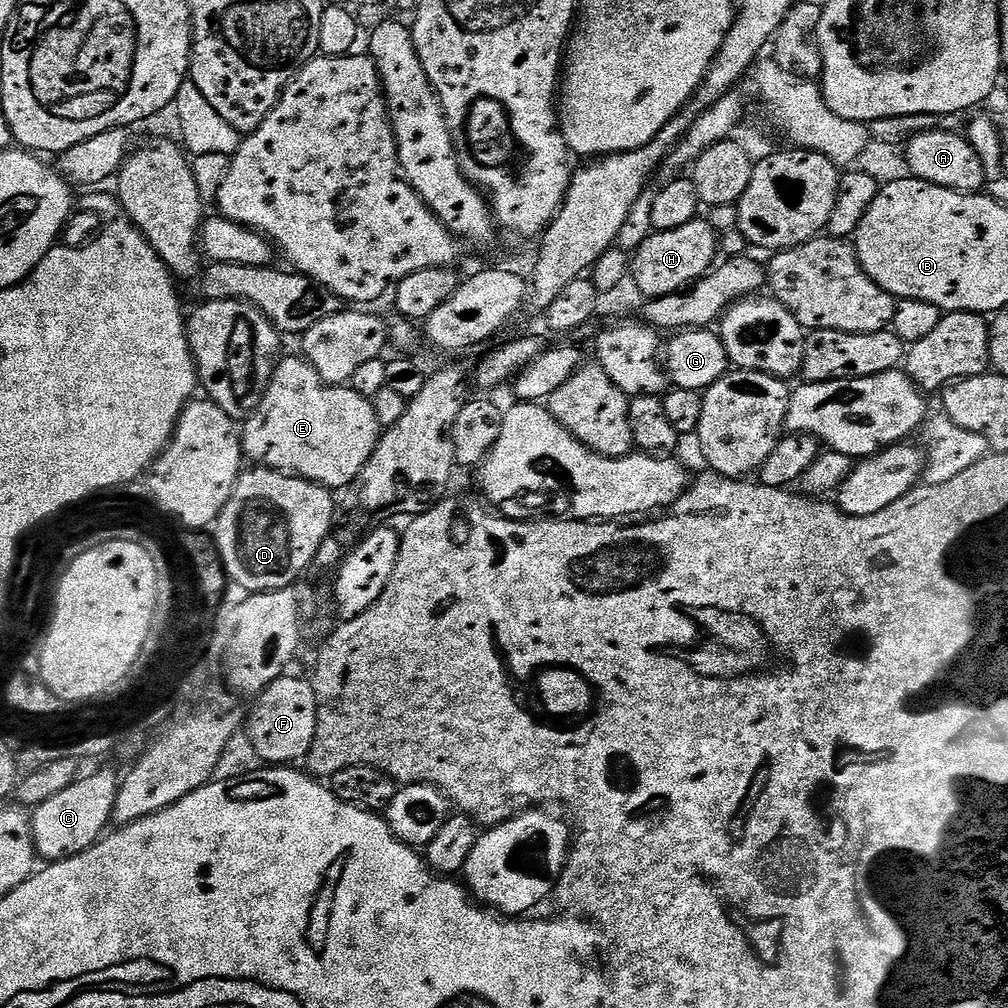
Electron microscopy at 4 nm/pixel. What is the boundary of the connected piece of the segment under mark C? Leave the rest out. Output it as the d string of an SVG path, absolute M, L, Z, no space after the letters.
M100 770L90 776L86 774L66 790L33 809L32 837L37 855L43 861L51 862L74 857L92 848L103 837L111 823L119 781L119 775L116 776L110 770Z

